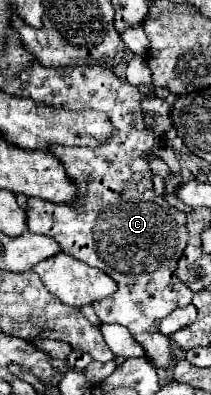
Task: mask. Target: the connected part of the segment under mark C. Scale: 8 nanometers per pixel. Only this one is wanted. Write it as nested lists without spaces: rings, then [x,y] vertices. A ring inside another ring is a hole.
[[[34,61],[22,71],[20,81],[24,95],[32,101],[74,111],[96,109],[110,117],[116,133],[108,139],[108,143],[96,149],[50,149],[50,153],[64,163],[68,177],[76,181],[78,199],[70,205],[28,199],[28,231],[52,237],[60,243],[64,253],[102,269],[118,283],[118,291],[114,295],[92,305],[96,315],[102,323],[128,327],[134,339],[144,347],[144,357],[156,369],[166,371],[172,363],[172,345],[168,337],[158,333],[160,319],[192,301],[190,289],[186,289],[176,275],[178,257],[182,257],[188,241],[188,229],[186,215],[172,207],[166,199],[156,197],[152,187],[154,173],[148,163],[156,159],[152,151],[154,131],[146,123],[148,113],[140,103],[146,95],[102,67],[58,71]],[[166,215],[170,215],[170,219],[164,221],[162,217]]]

